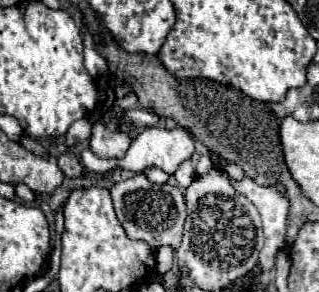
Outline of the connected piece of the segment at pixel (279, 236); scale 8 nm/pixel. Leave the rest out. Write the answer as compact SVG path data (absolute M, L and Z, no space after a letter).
M244 176L244 180L230 178L230 184L236 188L236 192L244 194L260 212L262 216L262 228L264 228L264 248L260 252L260 268L262 272L270 272L276 264L276 254L286 248L286 220L290 202L286 198L284 184L270 184L260 186L252 178Z

